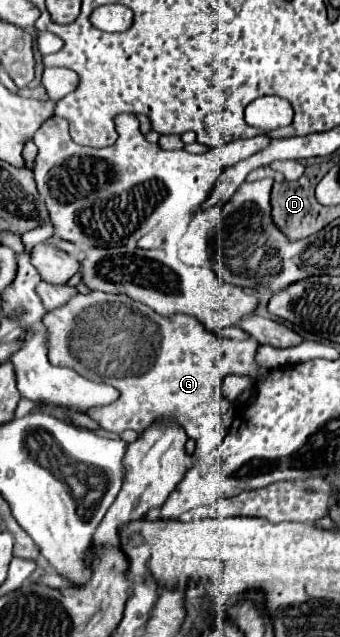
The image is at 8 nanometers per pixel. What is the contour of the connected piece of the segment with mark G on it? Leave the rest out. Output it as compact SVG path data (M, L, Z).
M77 294L63 306L47 312L41 324L47 332L47 346L53 366L67 366L83 378L111 384L121 392L117 402L89 412L89 416L97 420L103 430L115 434L121 434L123 430L143 432L161 418L173 418L187 432L187 436L197 442L197 456L203 456L217 448L223 442L233 420L231 402L223 396L215 396L215 386L221 384L223 378L229 374L249 376L253 382L261 382L269 374L269 370L259 366L255 360L259 348L255 340L219 338L215 334L209 334L195 318L183 314L167 320L145 304L127 298L125 294Z

